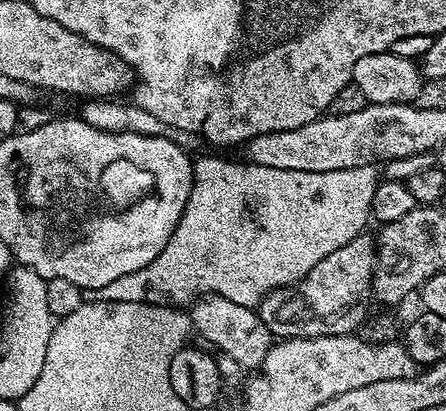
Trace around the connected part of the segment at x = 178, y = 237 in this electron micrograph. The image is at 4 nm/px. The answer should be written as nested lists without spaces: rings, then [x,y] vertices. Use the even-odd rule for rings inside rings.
[[[198,157],[193,164],[193,183],[187,204],[159,256],[155,256],[151,264],[127,272],[127,276],[103,284],[103,288],[84,291],[84,301],[149,302],[152,306],[185,304],[198,293],[198,286],[201,292],[218,294],[235,300],[235,304],[253,308],[266,292],[279,286],[292,286],[305,277],[323,256],[331,256],[335,248],[343,248],[343,244],[362,233],[371,222],[372,198],[379,183],[376,165],[335,172],[291,172],[241,162]]]

